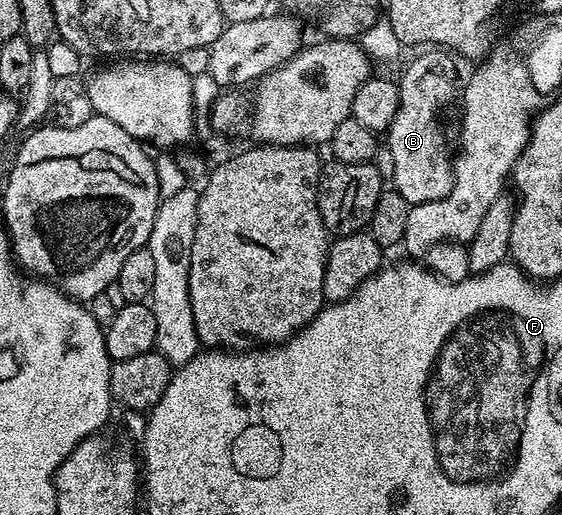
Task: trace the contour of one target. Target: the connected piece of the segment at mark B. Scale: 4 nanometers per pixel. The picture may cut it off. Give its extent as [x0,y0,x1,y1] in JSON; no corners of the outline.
[387,51,459,206]

